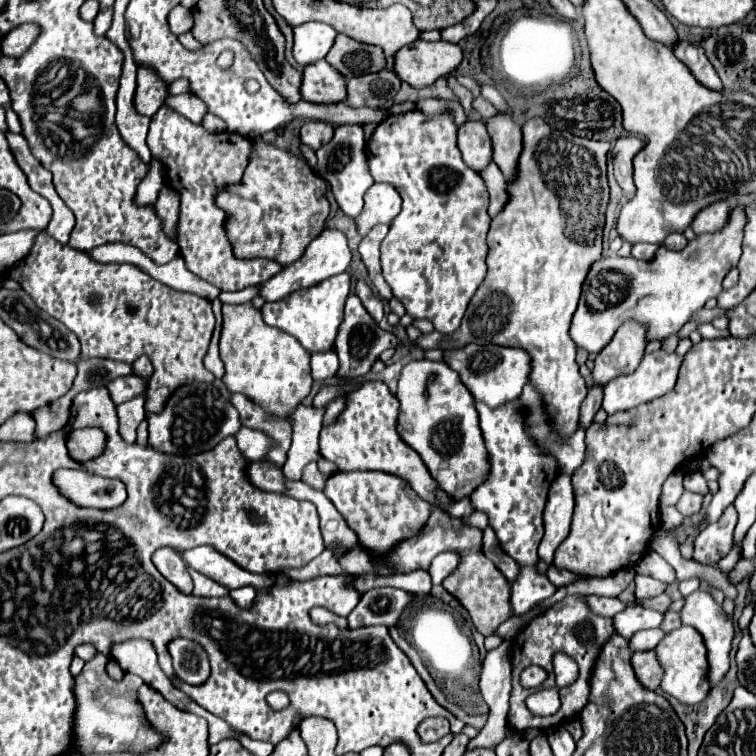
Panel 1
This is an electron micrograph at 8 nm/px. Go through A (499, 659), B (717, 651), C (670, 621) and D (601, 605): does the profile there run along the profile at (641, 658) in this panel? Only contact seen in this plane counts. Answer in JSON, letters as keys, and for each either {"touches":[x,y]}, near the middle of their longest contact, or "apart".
{"A":"apart","B":"apart","C":"apart","D":"apart"}

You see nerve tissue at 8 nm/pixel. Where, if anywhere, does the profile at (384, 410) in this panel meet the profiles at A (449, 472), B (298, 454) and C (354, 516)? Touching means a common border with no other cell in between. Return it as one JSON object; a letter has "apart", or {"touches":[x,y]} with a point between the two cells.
{"A":{"touches":[418,453]},"B":{"touches":[318,443]},"C":{"touches":[396,475]}}

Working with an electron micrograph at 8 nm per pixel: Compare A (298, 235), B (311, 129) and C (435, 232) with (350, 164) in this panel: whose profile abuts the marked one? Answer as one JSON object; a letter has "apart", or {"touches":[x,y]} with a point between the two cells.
{"A":{"touches":[324,181]},"B":{"touches":[328,140]},"C":{"touches":[368,165]}}

